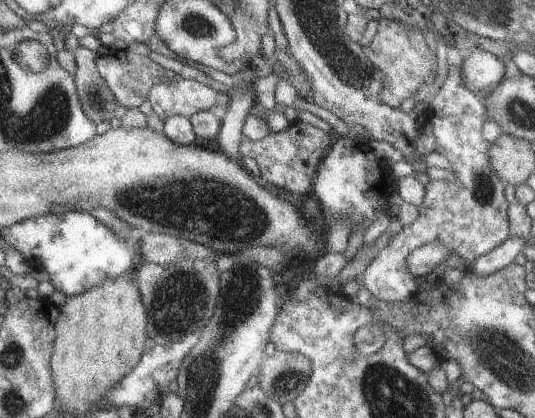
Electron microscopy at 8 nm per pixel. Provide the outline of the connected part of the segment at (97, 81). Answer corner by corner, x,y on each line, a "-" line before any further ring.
82,46
74,51
77,69
73,75
85,113
96,124
102,120
112,120
119,102
98,70
97,58
100,54

